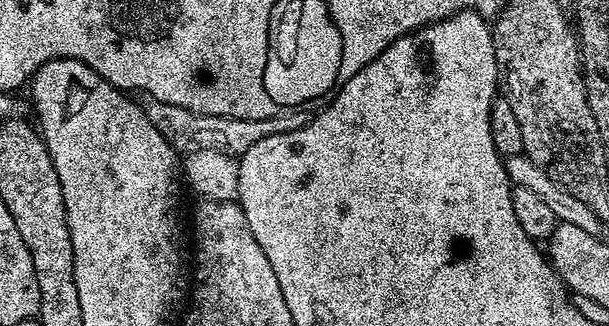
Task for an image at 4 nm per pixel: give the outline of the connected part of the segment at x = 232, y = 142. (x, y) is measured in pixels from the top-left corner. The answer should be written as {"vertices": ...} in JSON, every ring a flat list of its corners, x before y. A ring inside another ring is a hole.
{"vertices":[[149,100,146,108,150,121,162,131,164,138,177,150,222,149,233,155,244,153,254,143,258,143,258,139,265,137,267,133,296,129,299,125,304,125,310,120,309,114,304,114,307,113,304,111,292,111,287,115,267,117,265,121,259,121,258,119,240,119,218,114,196,113,193,109,187,109,172,102,154,100]]}

